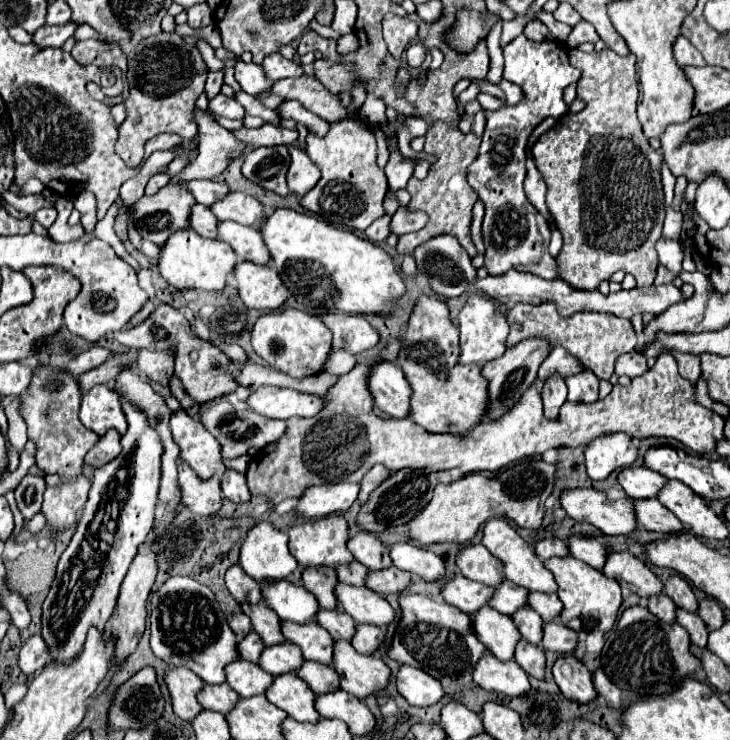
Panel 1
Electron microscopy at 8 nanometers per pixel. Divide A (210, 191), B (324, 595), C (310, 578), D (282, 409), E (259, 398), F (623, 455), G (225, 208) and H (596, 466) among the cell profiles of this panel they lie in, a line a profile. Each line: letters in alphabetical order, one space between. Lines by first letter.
A
B C
D E
F H
G

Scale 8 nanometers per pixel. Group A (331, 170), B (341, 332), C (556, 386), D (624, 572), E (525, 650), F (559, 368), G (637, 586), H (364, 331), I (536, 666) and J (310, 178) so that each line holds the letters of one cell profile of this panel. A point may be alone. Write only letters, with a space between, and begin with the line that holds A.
A
B H
C
D G
E I
F
J

